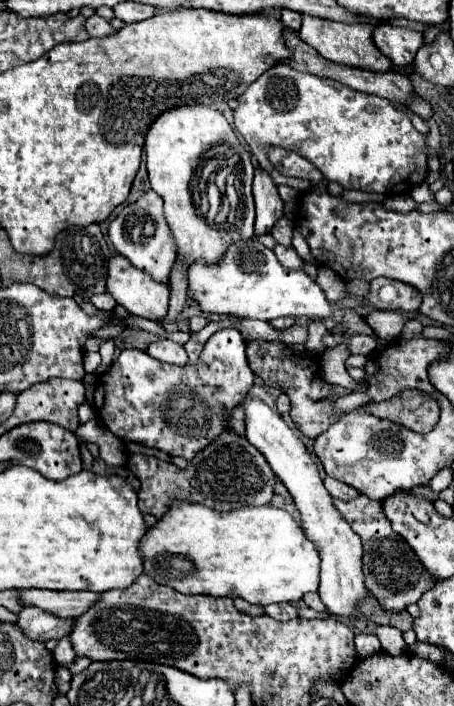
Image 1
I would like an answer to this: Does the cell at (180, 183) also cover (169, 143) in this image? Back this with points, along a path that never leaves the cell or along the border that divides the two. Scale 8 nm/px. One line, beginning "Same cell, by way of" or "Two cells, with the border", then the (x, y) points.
Same cell, by way of (172, 163)

